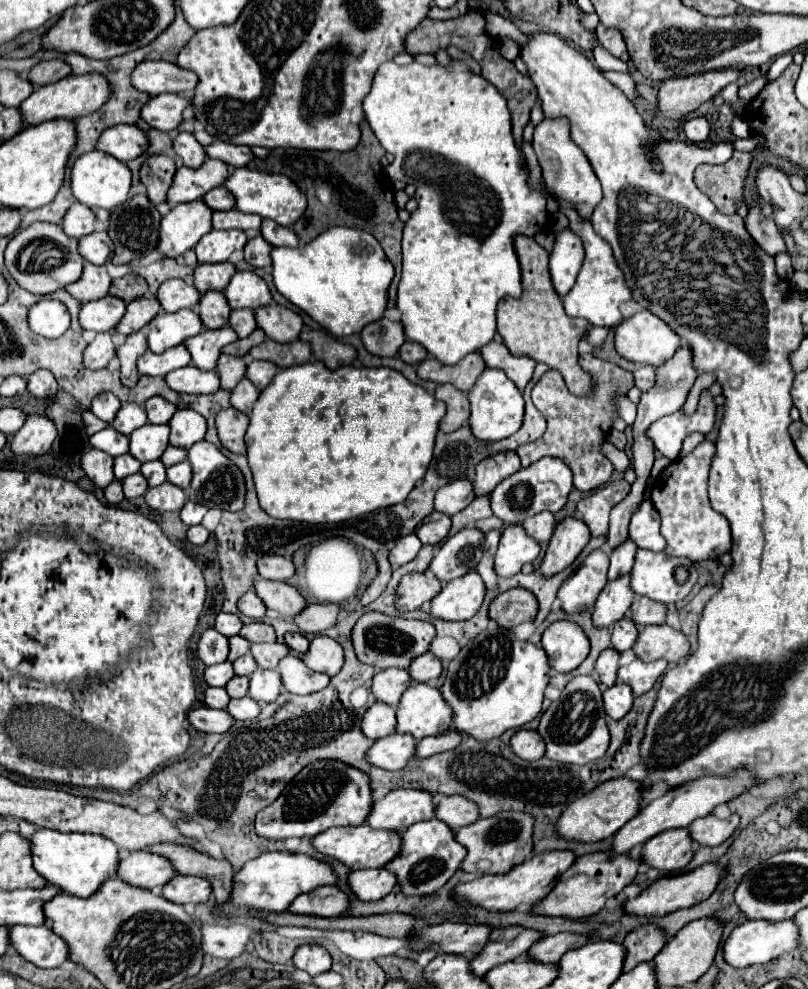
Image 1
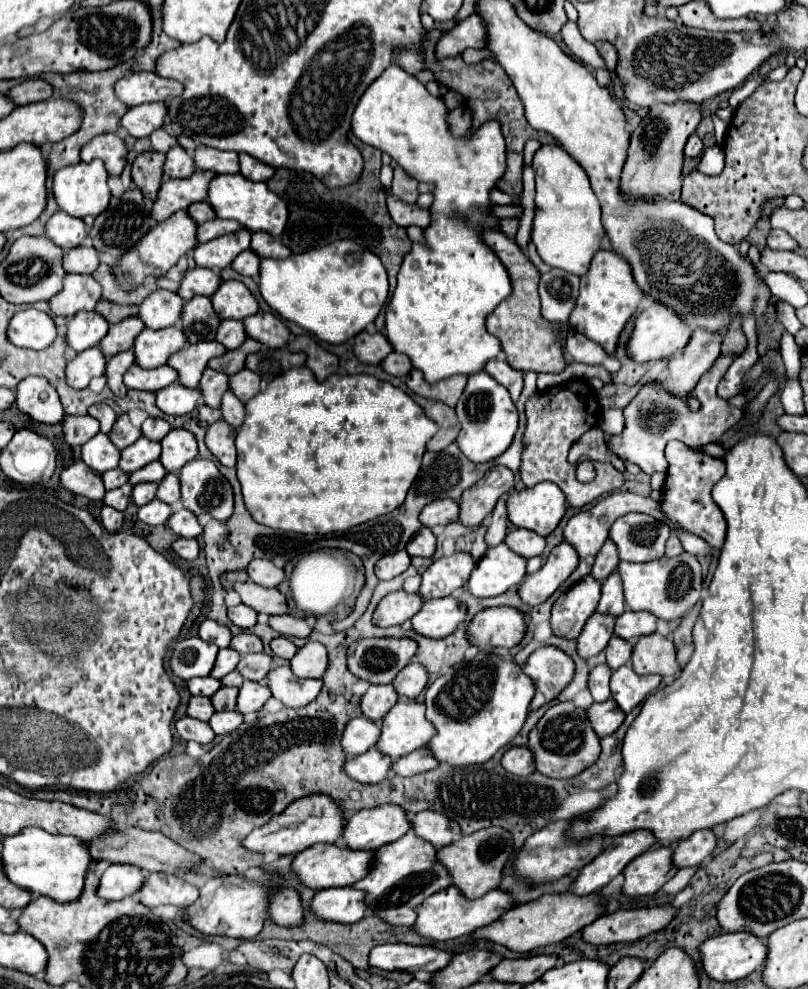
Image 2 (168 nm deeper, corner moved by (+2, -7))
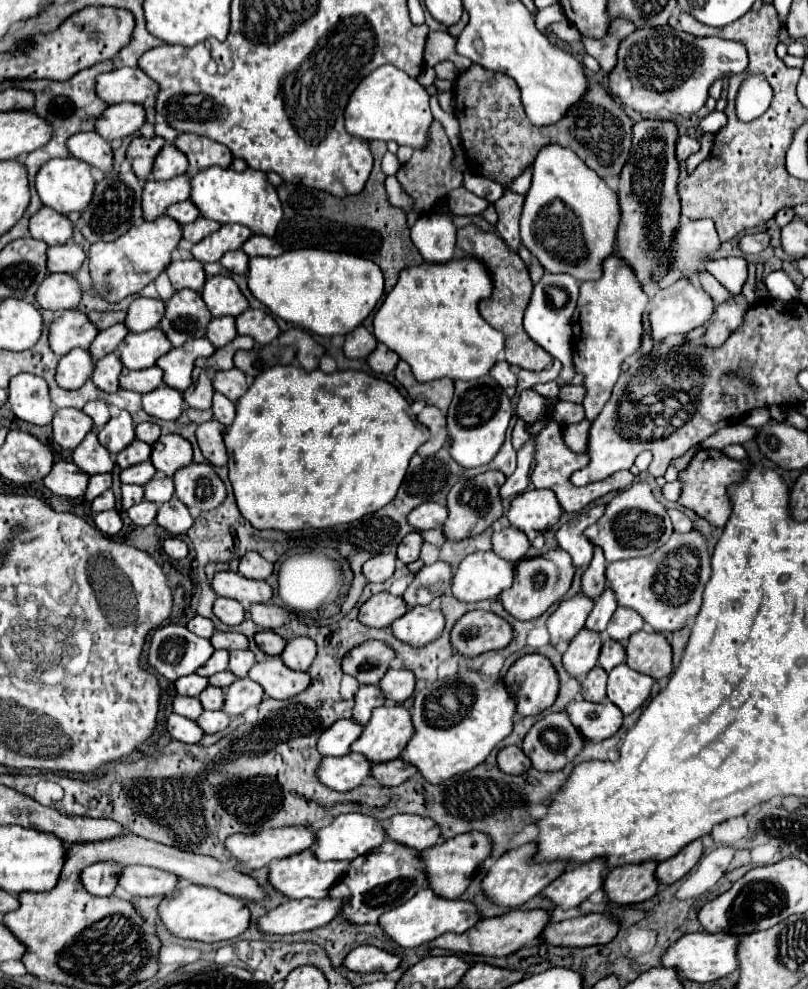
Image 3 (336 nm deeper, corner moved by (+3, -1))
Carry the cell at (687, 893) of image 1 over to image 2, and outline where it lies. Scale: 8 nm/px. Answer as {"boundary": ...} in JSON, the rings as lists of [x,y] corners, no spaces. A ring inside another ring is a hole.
{"boundary":[[[672,905],[646,907],[646,909],[620,909],[616,913],[600,915],[592,925],[582,929],[582,939],[592,945],[624,943],[642,939],[650,933],[664,929],[672,915],[676,915]]]}

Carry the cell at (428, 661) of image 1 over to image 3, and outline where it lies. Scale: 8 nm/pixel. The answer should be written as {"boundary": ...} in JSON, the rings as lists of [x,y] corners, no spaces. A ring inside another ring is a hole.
{"boundary":[[[389,669],[379,685],[387,699],[393,699],[395,703],[403,703],[413,695],[415,675],[409,669]]]}

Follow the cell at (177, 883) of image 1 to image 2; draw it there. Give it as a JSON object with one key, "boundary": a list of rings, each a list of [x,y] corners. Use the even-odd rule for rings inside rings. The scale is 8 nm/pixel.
{"boundary":[[[148,873],[144,885],[138,891],[138,899],[146,907],[158,907],[158,905],[188,907],[192,901],[198,899],[198,887],[186,883],[178,875]]]}

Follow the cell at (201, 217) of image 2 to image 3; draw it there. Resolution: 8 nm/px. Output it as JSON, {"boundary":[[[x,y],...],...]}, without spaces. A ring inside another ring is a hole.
{"boundary":[[[191,201],[175,203],[175,205],[171,205],[165,213],[167,213],[169,217],[173,217],[175,221],[179,221],[179,225],[187,225],[187,223],[195,221],[195,219],[201,215],[199,209],[197,209],[197,205],[191,203]]]}

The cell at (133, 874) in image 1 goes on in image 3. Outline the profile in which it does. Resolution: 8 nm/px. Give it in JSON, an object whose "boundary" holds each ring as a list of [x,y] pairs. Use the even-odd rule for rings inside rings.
{"boundary":[[[115,861],[95,863],[95,865],[89,865],[87,869],[83,869],[81,881],[91,895],[109,897],[119,883],[119,869],[121,869],[121,865]]]}

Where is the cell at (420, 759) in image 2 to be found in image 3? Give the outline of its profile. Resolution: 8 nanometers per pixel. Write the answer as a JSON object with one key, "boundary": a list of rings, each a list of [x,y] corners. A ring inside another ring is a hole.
{"boundary":[[[399,757],[393,761],[387,761],[387,763],[373,765],[373,777],[377,777],[379,783],[385,787],[395,787],[395,785],[407,781],[409,777],[413,777],[415,773],[417,773],[417,767],[405,763]]]}

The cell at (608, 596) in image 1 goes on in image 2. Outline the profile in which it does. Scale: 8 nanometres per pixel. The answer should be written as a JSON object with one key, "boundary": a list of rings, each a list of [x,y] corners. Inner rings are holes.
{"boundary":[[[594,613],[586,621],[580,637],[576,639],[576,651],[578,651],[578,655],[584,661],[588,661],[590,657],[598,655],[600,651],[606,649],[612,633],[614,633],[614,617],[612,615]]]}

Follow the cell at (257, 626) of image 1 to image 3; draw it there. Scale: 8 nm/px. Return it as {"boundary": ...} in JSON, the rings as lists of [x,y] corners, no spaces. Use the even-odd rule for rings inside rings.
{"boundary":[[[217,631],[211,637],[211,645],[215,649],[227,649],[227,651],[247,649],[249,647],[249,639],[243,633],[221,633],[221,631]]]}

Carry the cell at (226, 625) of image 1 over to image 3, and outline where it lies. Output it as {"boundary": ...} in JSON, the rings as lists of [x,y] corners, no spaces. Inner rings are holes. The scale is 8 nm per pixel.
{"boundary":[[[195,615],[195,617],[187,623],[187,629],[193,631],[195,635],[199,635],[199,637],[205,637],[205,639],[209,639],[209,637],[215,633],[213,621],[207,619],[207,617],[201,617],[201,615]]]}

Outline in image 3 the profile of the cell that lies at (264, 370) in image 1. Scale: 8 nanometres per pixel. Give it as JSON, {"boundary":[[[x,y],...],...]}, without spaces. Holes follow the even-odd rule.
{"boundary":[[[229,369],[229,371],[217,371],[213,377],[215,391],[229,397],[233,403],[239,401],[239,397],[249,389],[247,375],[241,369]]]}

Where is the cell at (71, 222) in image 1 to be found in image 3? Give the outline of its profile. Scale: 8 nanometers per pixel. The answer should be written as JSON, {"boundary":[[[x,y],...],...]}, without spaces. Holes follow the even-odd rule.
{"boundary":[[[49,207],[39,209],[31,217],[29,231],[35,239],[41,239],[51,247],[69,243],[73,239],[73,223],[65,215],[57,213],[55,209],[49,209]]]}

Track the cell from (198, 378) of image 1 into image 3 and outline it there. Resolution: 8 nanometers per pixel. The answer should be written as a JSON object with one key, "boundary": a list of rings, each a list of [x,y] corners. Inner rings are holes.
{"boundary":[[[161,385],[159,389],[143,395],[143,409],[157,419],[177,419],[183,411],[183,405],[183,393],[169,385]]]}

